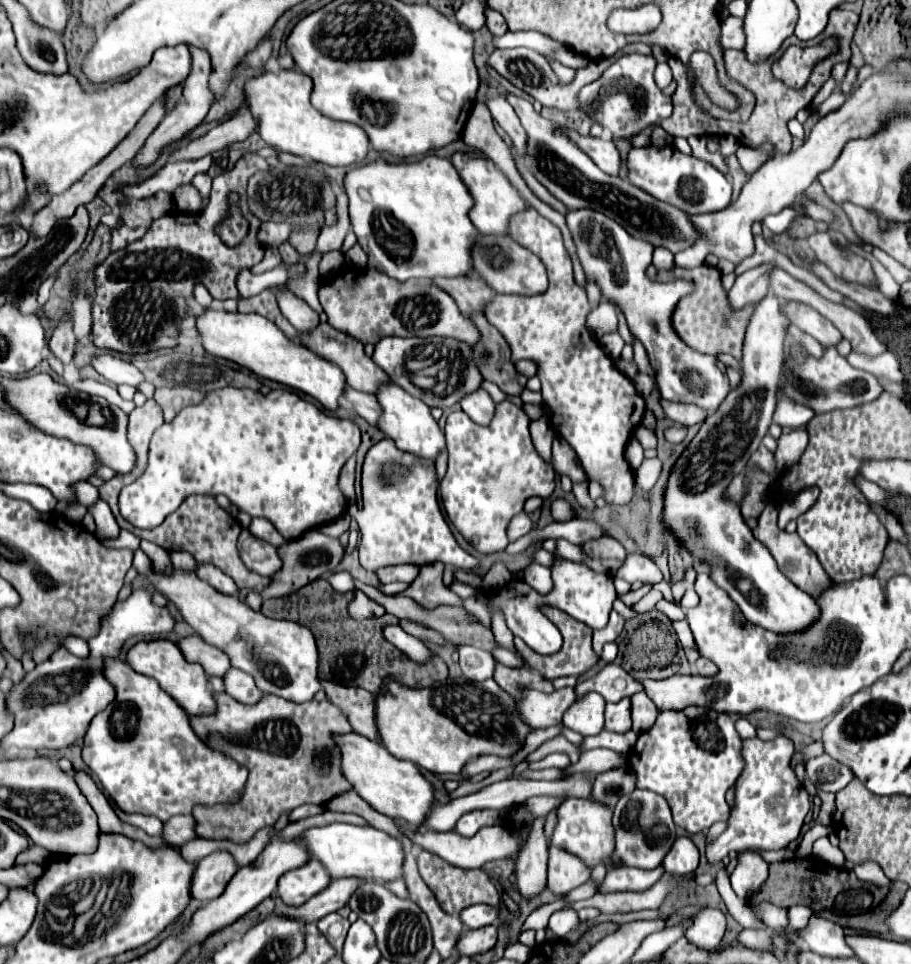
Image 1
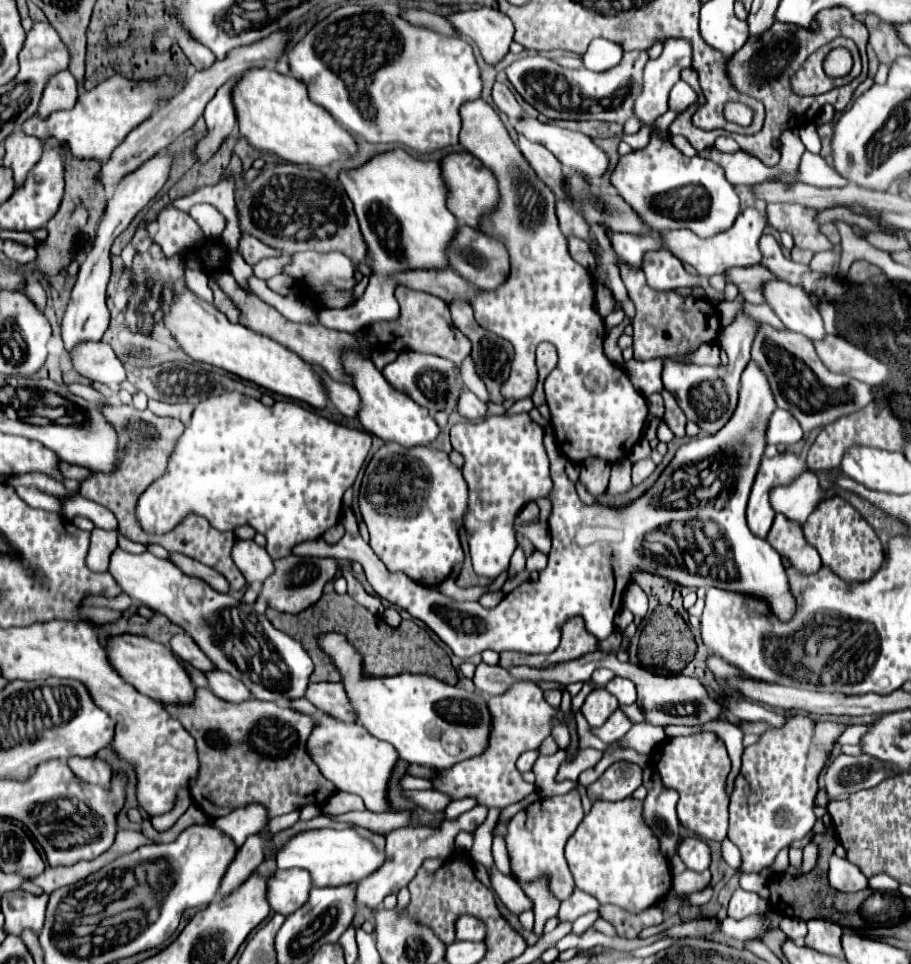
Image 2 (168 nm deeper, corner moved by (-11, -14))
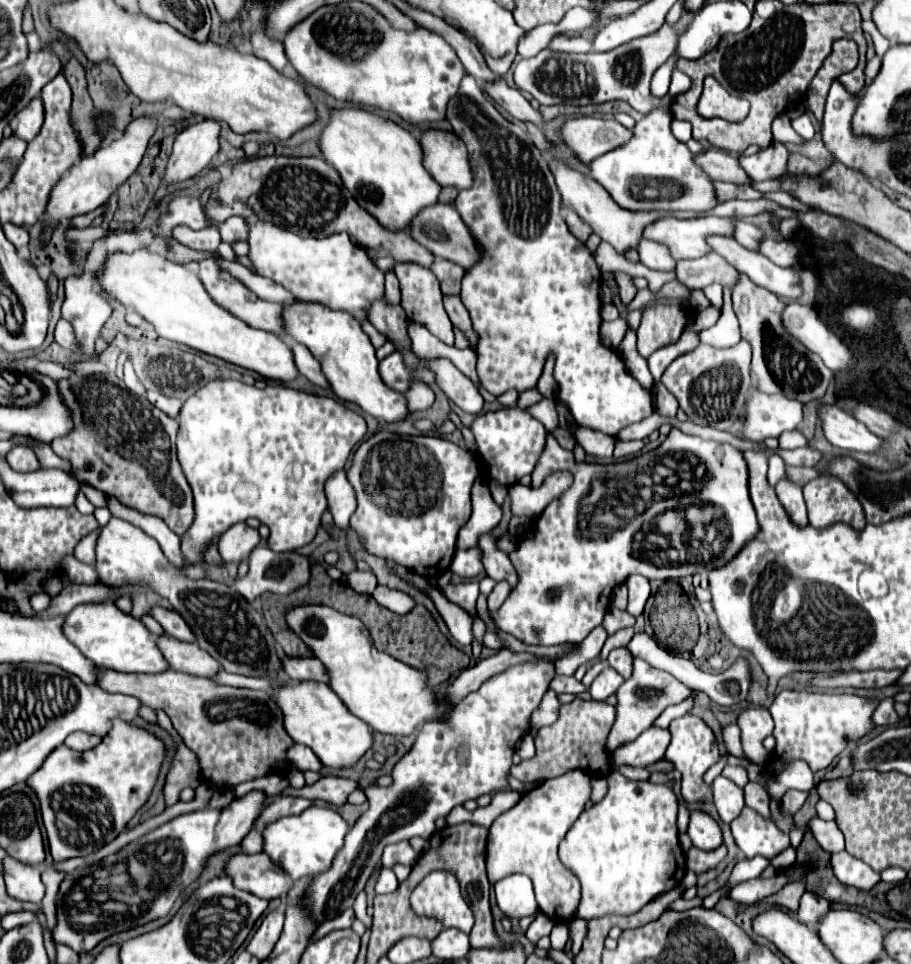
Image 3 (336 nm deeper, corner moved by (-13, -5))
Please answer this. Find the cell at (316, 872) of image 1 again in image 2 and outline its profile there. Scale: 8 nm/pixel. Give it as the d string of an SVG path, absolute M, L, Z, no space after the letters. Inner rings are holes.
M290 868L270 874L270 882L266 882L266 888L266 900L270 902L270 908L286 916L306 902L308 892L312 890L312 882L306 870Z

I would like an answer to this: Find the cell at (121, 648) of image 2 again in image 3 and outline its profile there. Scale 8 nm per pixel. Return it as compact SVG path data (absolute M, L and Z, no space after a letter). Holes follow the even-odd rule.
M114 603L112 605L78 605L72 613L66 615L64 633L72 643L98 667L120 671L120 673L164 673L170 669L164 659L156 639L142 625L140 619L134 619L128 613L122 613Z

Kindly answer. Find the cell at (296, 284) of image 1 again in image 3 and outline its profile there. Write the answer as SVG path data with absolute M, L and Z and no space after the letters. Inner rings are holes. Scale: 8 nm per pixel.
M393 270L385 273L384 297L389 304L397 305L401 302L399 281Z

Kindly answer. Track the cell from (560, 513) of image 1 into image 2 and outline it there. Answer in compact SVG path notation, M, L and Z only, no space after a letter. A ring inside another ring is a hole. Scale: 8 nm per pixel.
M750 362L748 368L742 374L742 388L740 388L740 400L738 400L738 408L734 412L734 416L730 418L730 422L714 436L706 436L700 440L690 440L688 444L682 444L678 448L678 452L674 454L672 462L666 466L666 470L658 476L658 480L646 490L646 494L642 494L640 498L632 500L626 506L614 508L614 506L604 506L600 502L586 506L584 502L580 502L574 484L568 480L564 466L566 466L566 454L562 454L562 450L558 450L558 442L552 434L544 436L544 446L550 458L550 472L552 472L552 492L550 492L550 504L552 504L552 512L548 518L548 526L550 526L550 538L552 538L552 548L548 554L548 564L544 570L538 572L538 580L526 580L524 584L516 586L510 594L506 594L496 607L487 609L483 608L479 602L466 602L466 612L450 612L450 614L438 614L437 608L449 607L451 599L440 594L439 592L422 586L422 584L408 578L406 574L400 572L390 572L386 570L386 566L376 558L376 554L372 552L372 548L362 540L360 532L358 532L358 524L356 524L356 516L352 512L350 506L342 504L342 518L340 524L344 526L344 536L338 544L328 546L328 544L320 537L316 540L306 541L298 544L294 548L294 554L298 556L310 557L329 557L338 558L338 560L350 560L350 562L360 562L364 568L364 574L368 578L368 582L372 584L372 588L376 590L376 594L384 600L396 605L406 612L410 612L412 616L416 616L418 620L422 620L428 628L432 628L438 638L462 660L480 654L482 650L494 650L494 652L504 652L504 650L518 650L518 652L526 652L526 654L550 654L558 648L558 642L561 640L562 622L566 622L566 618L574 618L580 616L584 620L586 630L590 630L590 634L594 634L596 638L604 640L614 632L614 616L620 610L620 596L622 590L632 582L634 572L650 572L656 576L662 576L666 580L672 580L680 586L690 586L690 588L704 588L704 586L716 586L722 590L732 590L732 592L742 592L742 594L752 594L756 598L764 598L770 602L772 612L780 618L780 620L790 620L794 616L796 604L794 604L794 596L790 594L788 588L788 578L780 560L780 554L762 538L754 536L746 524L746 504L748 504L748 494L754 482L754 476L758 472L764 448L766 448L766 426L768 426L768 418L770 414L776 410L770 386L766 376L762 374L762 370ZM688 520L700 520L700 522L708 522L712 520L718 528L720 534L714 534L716 538L696 538L696 546L692 546L692 554L688 554L682 562L678 562L680 566L668 564L668 560L658 560L658 556L654 552L650 552L648 548L642 548L642 540L648 532L656 530L658 526L668 526L670 522L688 522ZM728 550L726 562L724 566L716 566L718 558L724 556L724 552ZM696 566L716 566L714 574L690 574L690 570L694 570Z

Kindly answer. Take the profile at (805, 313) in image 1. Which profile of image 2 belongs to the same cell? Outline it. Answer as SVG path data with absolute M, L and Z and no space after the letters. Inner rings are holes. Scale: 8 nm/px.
M766 282L762 286L766 304L774 310L774 314L782 320L784 326L788 326L794 332L804 334L810 340L822 340L824 338L824 326L818 310L812 306L808 292L802 290L802 286L794 286L790 282Z

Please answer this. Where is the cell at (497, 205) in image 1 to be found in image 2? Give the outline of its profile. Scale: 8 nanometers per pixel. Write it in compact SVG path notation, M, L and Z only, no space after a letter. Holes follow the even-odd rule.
M466 150L446 154L442 158L440 166L442 166L442 178L446 178L446 188L450 190L450 198L446 198L450 212L456 214L458 222L478 228L480 214L488 214L490 210L494 210L494 206L500 198L494 174L490 170L486 170L486 166L482 166L482 162Z

